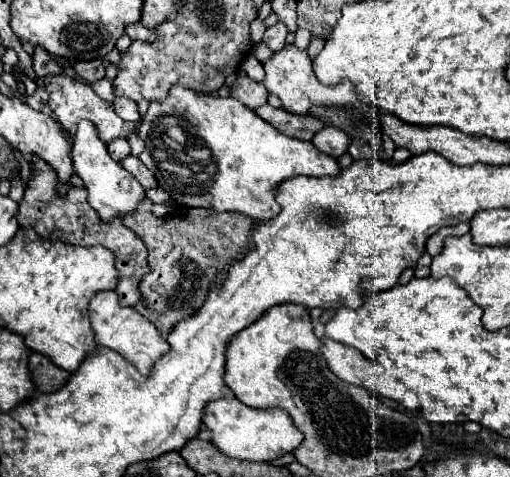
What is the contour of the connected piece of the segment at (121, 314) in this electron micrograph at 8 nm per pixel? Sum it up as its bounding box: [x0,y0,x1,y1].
[89,290,169,376]

